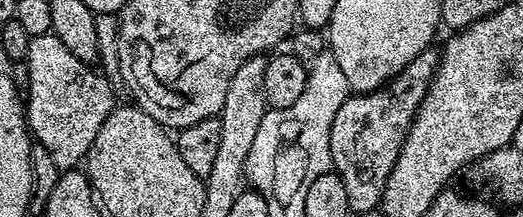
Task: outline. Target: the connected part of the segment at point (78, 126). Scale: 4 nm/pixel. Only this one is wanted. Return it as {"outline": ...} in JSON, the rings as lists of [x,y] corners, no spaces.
{"outline":[[[52,34],[30,39],[27,63],[31,82],[24,105],[32,139],[51,154],[57,168],[76,169],[89,155],[99,126],[107,122],[114,110],[113,88],[109,85],[112,83],[96,67],[79,62],[79,58]]]}

